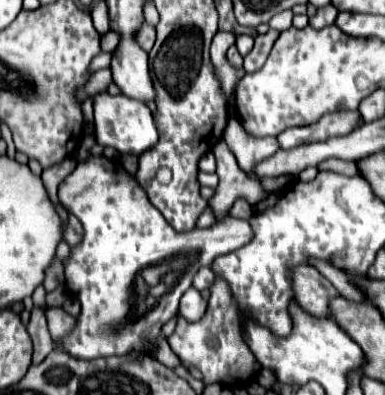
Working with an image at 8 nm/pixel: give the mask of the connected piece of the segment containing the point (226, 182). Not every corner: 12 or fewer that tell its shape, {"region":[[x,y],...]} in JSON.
{"region":[[221,138],[213,146],[219,186],[209,206],[215,218],[227,216],[237,198],[257,206],[267,196],[249,178]]}

